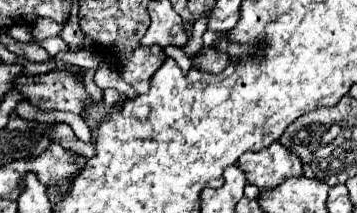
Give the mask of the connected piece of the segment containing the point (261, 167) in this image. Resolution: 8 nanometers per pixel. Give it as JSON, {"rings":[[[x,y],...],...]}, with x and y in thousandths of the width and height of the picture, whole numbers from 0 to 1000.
{"rings":[[[782,667],[748,685],[748,704],[681,723],[664,779],[686,808],[692,854],[714,864],[725,892],[759,892],[782,873],[793,836],[849,817],[838,732],[793,695]]]}

